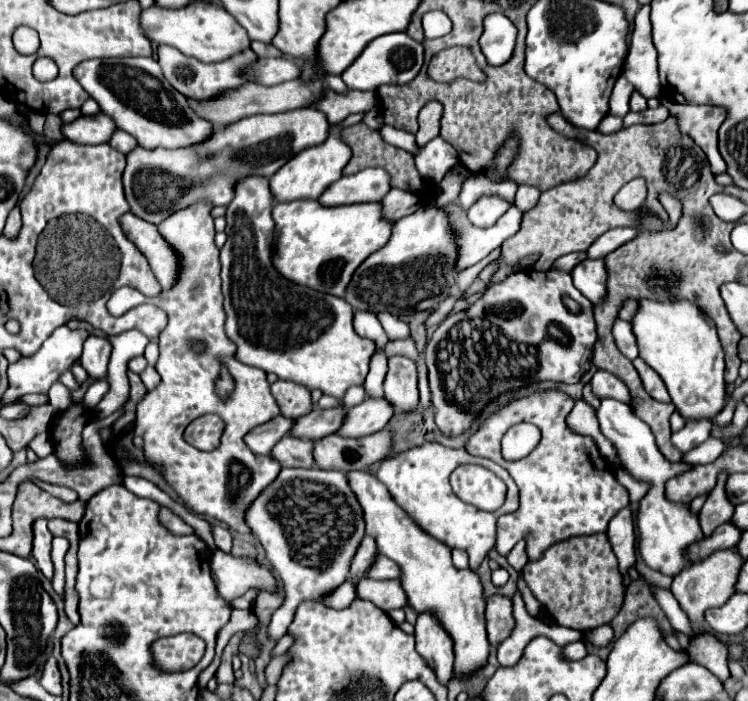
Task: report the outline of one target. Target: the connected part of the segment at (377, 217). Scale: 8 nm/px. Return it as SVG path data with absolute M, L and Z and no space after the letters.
M294 200L276 204L272 216L276 222L276 250L272 256L276 270L296 284L308 284L340 298L358 264L390 240L394 226L384 220L380 202L326 208L318 200Z

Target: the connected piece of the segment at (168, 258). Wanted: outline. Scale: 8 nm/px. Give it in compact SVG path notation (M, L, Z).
M126 212L126 216L120 218L120 226L124 228L128 240L132 240L132 244L136 244L136 248L146 256L160 286L170 288L178 278L178 260L176 252L158 234L158 228L140 220L132 212Z

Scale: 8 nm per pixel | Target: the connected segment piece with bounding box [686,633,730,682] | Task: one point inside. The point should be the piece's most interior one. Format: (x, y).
(705, 650)

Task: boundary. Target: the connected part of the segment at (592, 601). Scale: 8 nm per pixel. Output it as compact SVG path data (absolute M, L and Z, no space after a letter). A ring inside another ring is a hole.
M606 534L578 536L554 544L544 552L540 560L528 562L522 570L522 576L532 594L542 602L552 622L582 632L608 624L616 616L624 600L618 560Z

